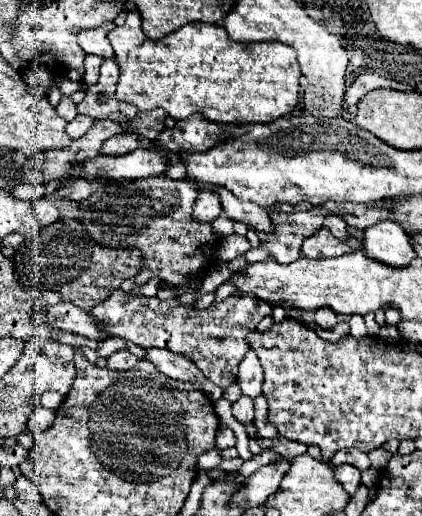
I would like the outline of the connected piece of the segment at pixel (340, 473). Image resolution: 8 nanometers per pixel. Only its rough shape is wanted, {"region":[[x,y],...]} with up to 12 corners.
{"region":[[353,465],[333,467],[335,481],[353,495],[361,471]]}

